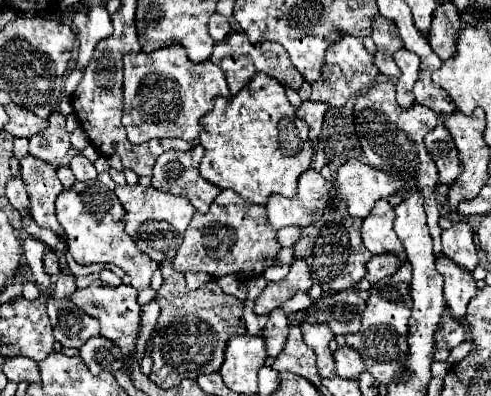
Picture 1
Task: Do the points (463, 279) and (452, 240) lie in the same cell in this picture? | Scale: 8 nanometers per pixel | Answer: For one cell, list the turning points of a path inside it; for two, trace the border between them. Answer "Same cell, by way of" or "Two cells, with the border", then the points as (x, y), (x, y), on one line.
Two cells, with the border (442, 253), (447, 258), (453, 260), (455, 264), (473, 273)

